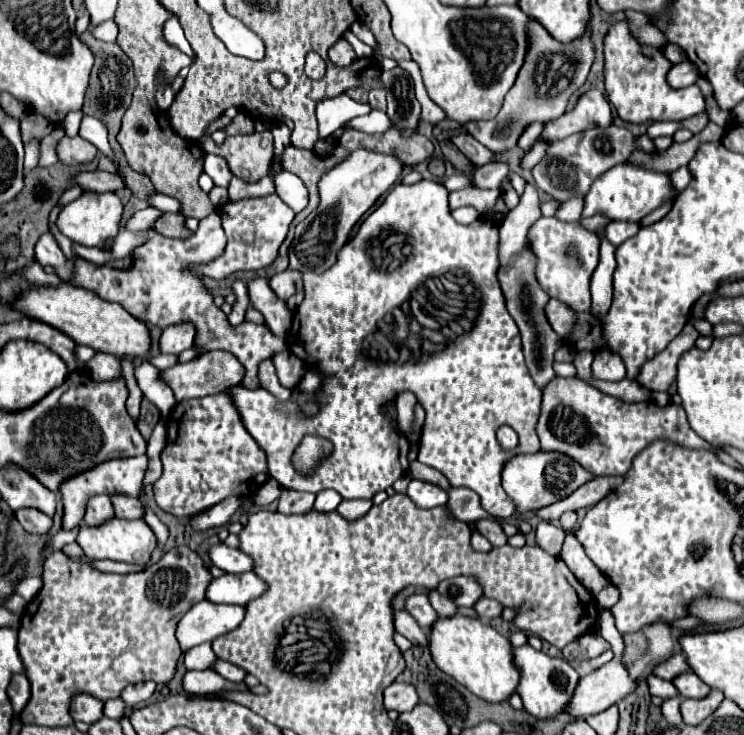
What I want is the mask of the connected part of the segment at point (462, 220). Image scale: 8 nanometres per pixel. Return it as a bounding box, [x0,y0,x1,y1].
[452,206,480,225]

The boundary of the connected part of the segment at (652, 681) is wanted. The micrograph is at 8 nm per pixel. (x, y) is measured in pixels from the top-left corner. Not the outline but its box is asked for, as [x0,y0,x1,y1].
[646,674,678,700]

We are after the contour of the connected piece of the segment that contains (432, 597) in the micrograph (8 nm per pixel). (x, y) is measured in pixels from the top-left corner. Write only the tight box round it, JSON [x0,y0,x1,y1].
[428,590,456,618]

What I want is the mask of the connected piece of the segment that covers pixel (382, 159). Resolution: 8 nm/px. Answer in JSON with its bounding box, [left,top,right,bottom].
[290,150,404,272]

